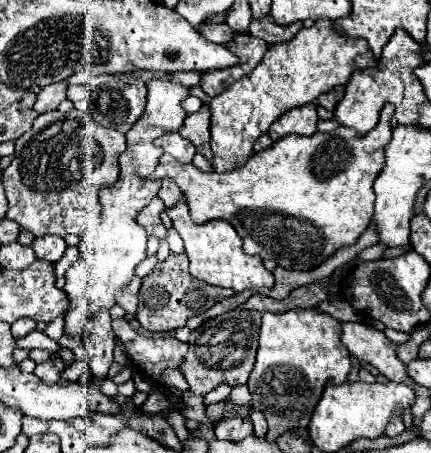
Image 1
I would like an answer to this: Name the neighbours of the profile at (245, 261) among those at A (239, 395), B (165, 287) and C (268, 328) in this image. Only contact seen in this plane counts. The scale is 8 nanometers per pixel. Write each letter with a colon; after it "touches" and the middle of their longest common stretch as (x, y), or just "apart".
A: apart
B: touches (203, 280)
C: apart

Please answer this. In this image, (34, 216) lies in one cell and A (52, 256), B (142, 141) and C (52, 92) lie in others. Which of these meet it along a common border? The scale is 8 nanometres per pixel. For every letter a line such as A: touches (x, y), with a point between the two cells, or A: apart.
A: touches (50, 234)
B: touches (113, 182)
C: touches (48, 111)

